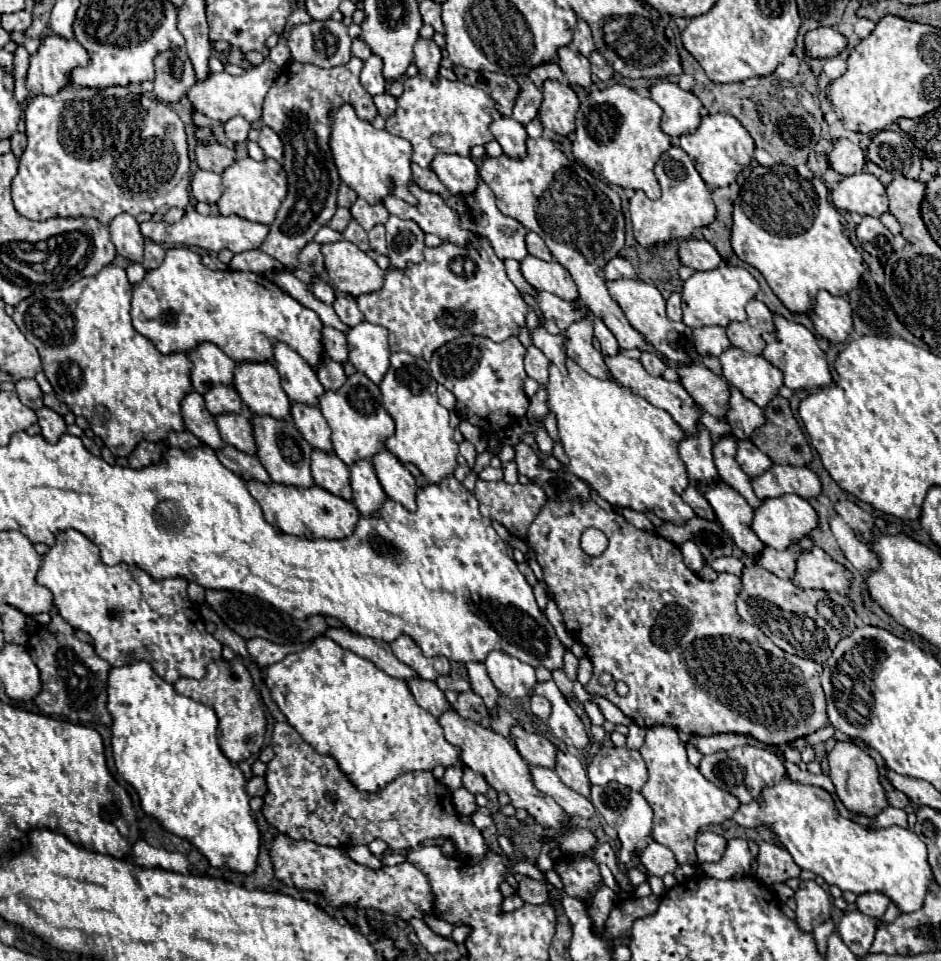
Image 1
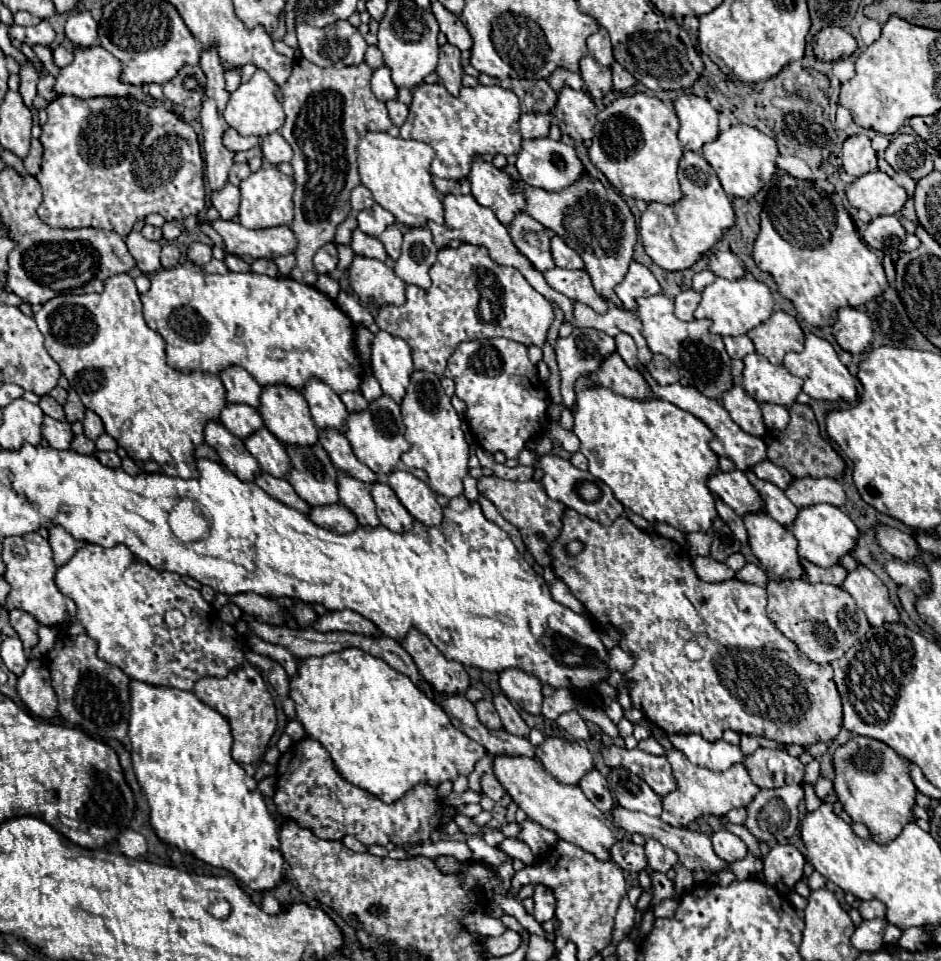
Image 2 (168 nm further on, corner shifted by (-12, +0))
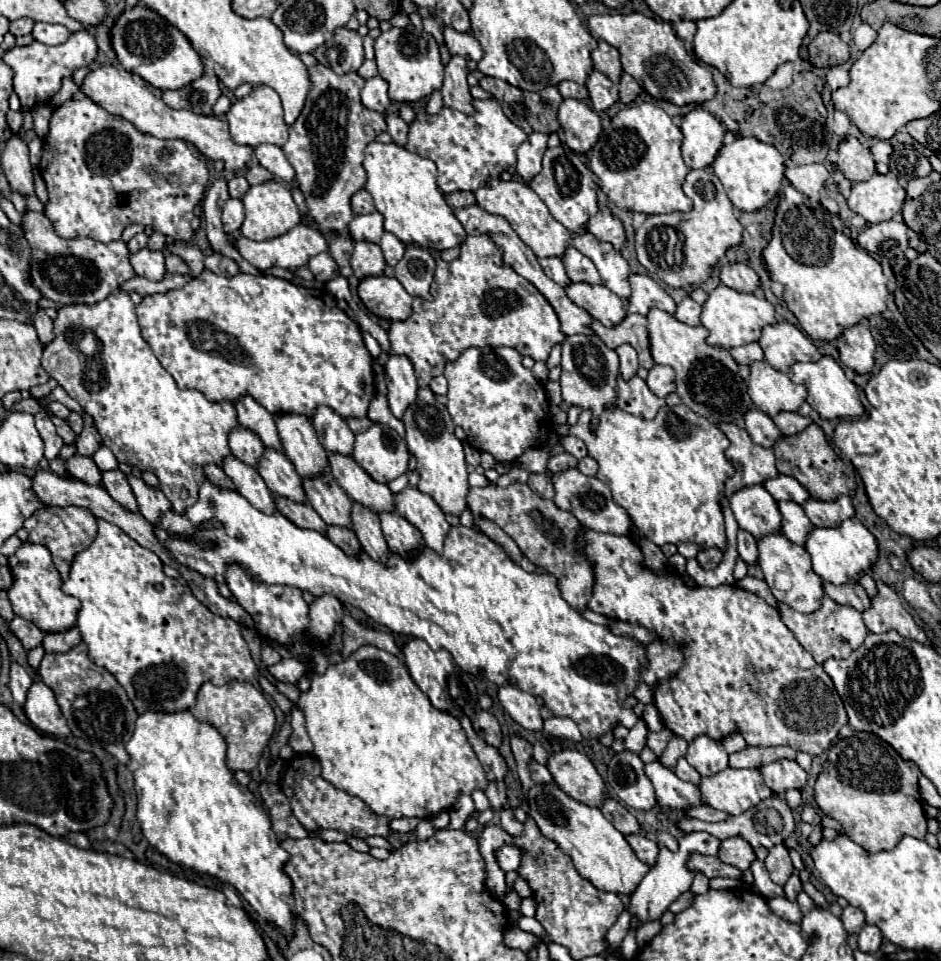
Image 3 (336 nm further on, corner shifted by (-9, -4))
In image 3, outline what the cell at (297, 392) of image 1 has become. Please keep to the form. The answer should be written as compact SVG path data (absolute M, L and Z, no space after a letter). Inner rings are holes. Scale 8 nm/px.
M319 405L313 413L313 427L321 445L329 453L343 453L349 455L353 451L353 431L349 431L345 419L337 415L331 407Z

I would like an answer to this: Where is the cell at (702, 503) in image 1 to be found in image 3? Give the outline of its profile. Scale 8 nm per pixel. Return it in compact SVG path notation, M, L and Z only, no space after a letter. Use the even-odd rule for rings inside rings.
M739 529L737 533L737 551L739 551L739 557L745 561L745 563L757 563L757 541L753 539L753 535L749 535L749 531L743 531Z

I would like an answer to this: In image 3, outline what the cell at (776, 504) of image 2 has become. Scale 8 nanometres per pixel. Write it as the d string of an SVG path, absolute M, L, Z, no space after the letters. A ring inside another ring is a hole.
M781 501L777 503L781 511L781 533L791 539L797 545L803 545L807 539L807 533L813 529L813 523L807 519L805 511L801 505L793 501Z

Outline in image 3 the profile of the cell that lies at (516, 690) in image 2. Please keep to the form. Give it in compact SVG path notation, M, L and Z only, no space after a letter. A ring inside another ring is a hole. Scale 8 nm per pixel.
M515 683L499 687L499 701L503 709L511 715L511 719L517 721L521 727L531 731L543 729L543 719L539 715L539 705L535 697L521 691Z

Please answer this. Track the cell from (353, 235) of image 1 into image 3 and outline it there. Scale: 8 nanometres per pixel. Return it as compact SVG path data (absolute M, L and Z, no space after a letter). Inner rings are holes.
M357 241L355 251L351 255L351 267L355 277L363 279L367 275L383 275L385 269L385 257L379 245L369 241Z

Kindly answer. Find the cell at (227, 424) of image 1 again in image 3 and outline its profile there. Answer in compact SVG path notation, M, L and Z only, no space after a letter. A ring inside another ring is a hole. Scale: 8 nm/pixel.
M265 447L265 453L257 463L257 471L273 493L291 501L305 501L301 477L297 475L293 463L281 451Z

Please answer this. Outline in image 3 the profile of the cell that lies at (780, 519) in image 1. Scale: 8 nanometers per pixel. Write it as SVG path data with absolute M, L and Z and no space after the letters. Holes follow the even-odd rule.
M845 519L839 527L815 527L815 529L811 529L811 533L805 541L805 549L809 551L809 555L813 559L813 571L823 581L829 581L835 585L857 581L859 573L869 571L871 563L877 557L875 537L859 521L853 521L853 519Z

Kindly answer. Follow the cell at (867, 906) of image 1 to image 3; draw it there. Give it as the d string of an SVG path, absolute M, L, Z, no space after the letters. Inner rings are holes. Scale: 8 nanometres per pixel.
M845 907L843 909L843 915L841 915L841 921L843 921L843 925L845 925L845 929L847 929L847 933L859 933L861 931L861 927L865 925L865 913L861 911L861 909L857 909L857 907Z

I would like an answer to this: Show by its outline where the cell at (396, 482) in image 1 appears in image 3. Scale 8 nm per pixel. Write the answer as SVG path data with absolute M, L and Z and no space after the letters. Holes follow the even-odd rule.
M405 487L403 491L395 493L393 499L395 511L421 531L425 545L441 553L445 535L449 533L449 523L445 521L441 507L417 487Z

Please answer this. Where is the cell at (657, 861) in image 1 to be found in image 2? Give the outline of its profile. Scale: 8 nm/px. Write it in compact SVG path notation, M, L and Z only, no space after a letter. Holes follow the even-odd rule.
M646 839L644 843L644 851L646 851L646 859L648 859L648 865L654 869L654 871L668 871L668 867L674 867L678 863L676 859L676 853L668 847L664 847L660 841L656 839Z

